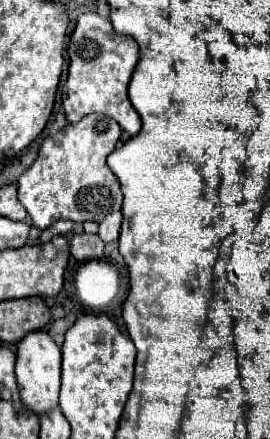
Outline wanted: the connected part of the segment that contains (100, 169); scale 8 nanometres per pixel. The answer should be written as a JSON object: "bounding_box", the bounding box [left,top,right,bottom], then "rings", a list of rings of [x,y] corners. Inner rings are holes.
{"bounding_box":[17,115,121,229],"rings":[[[87,115],[79,123],[69,123],[43,141],[35,163],[23,171],[17,181],[19,201],[25,205],[37,229],[47,229],[59,219],[101,223],[107,213],[121,211],[121,183],[105,163],[119,137],[121,127],[117,129],[117,121],[107,115]]]}

